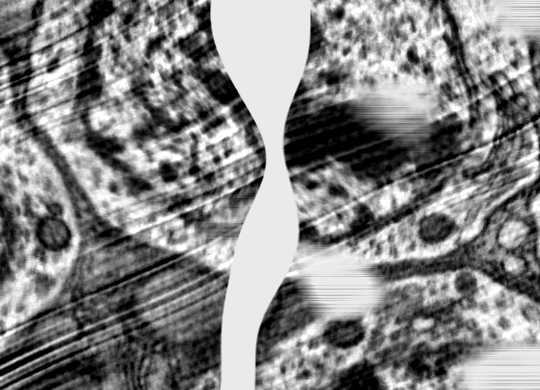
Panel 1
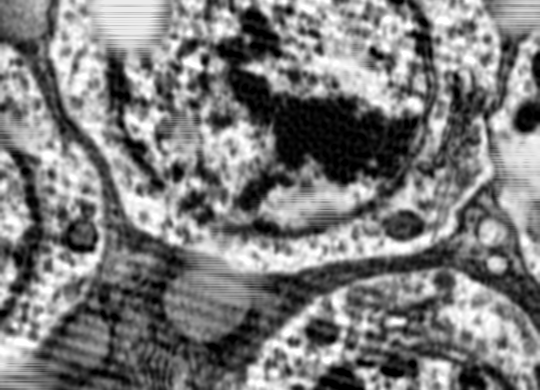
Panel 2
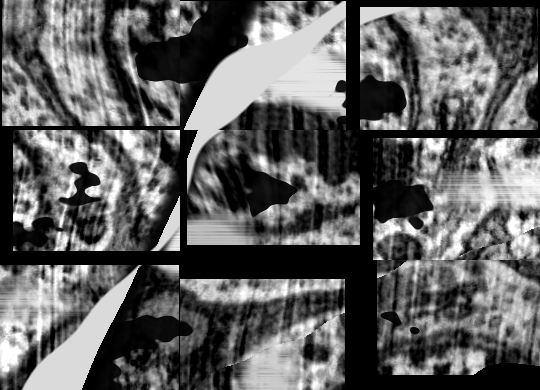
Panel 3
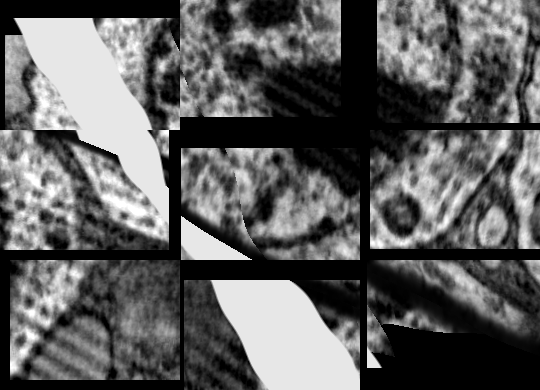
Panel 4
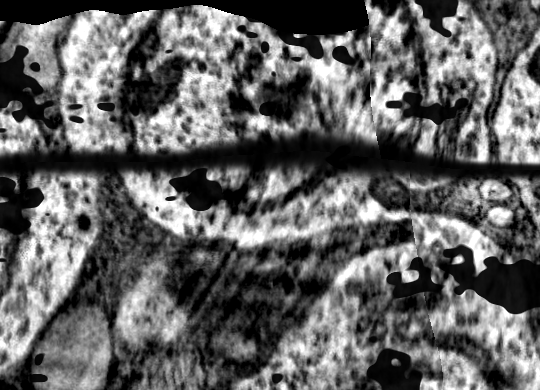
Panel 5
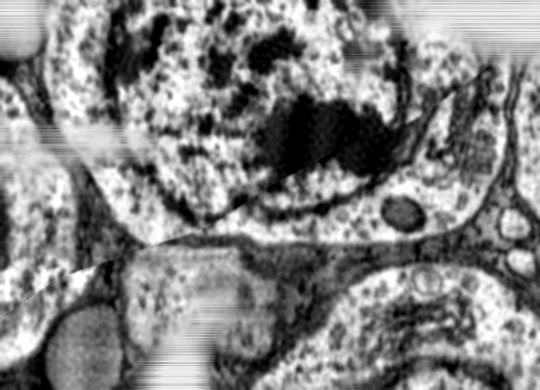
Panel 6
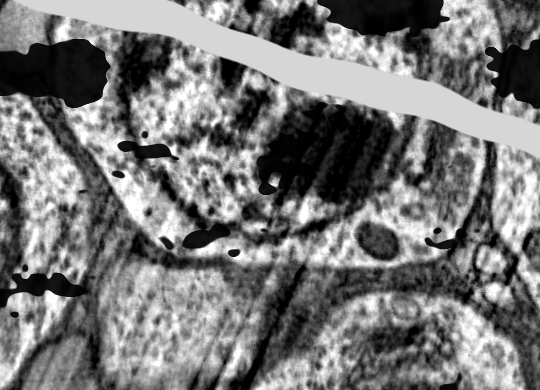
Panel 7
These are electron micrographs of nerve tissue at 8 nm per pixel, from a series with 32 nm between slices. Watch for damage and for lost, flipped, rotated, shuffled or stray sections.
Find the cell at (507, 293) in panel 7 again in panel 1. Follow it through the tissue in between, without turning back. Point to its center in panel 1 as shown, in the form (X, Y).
(514, 265)

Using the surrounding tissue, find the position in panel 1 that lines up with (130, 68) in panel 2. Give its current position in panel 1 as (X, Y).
(104, 66)

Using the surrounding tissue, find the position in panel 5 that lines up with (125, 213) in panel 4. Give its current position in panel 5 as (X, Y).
(146, 203)

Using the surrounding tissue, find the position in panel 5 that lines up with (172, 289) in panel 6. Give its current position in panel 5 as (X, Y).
(158, 290)

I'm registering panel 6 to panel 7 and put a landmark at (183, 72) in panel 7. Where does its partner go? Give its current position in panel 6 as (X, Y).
(172, 65)

